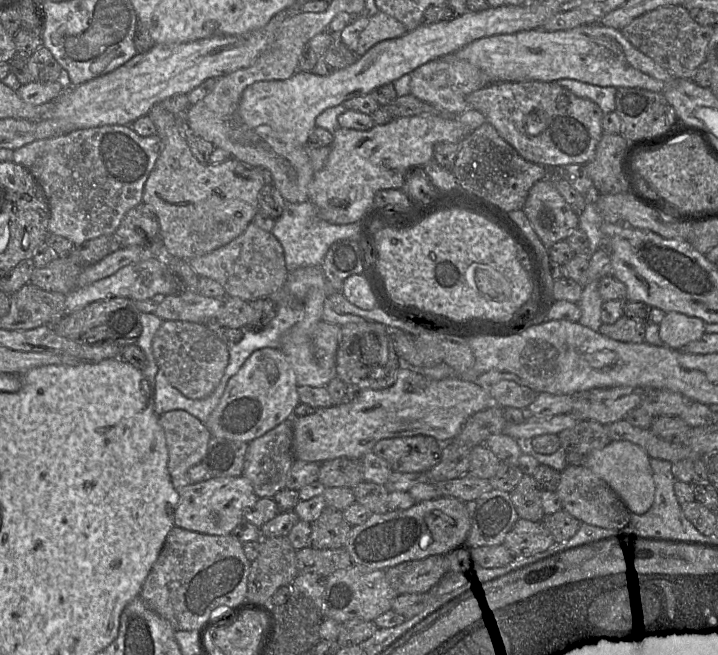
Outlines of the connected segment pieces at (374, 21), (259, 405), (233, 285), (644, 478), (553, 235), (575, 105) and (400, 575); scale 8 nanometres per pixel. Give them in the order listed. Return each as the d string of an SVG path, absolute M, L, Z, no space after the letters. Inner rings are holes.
M378 11L368 18L366 28L361 32L354 51L357 57L362 56L377 43L396 38L407 33L406 27L394 17Z
M280 348L258 349L229 379L219 404L205 424L214 437L249 443L293 418L293 411L300 403L297 387L293 368Z
M249 223L242 234L209 253L188 260L199 277L208 277L220 283L228 297L238 297L248 302L271 297L278 299L283 292L289 271L283 247L272 232Z
M613 440L604 448L586 454L584 466L604 480L634 514L644 514L652 507L656 491L654 475L650 457L640 446L626 440Z
M548 178L532 186L522 211L547 249L565 240L579 225L578 215Z
M522 81L501 82L489 84L470 93L466 97L469 108L482 113L499 136L510 144L525 160L542 165L547 169L558 169L569 164L586 165L592 161L596 154L597 145L603 135L602 118L604 116L600 107L589 99L576 96L568 89L556 82ZM534 110L542 111L546 116L545 129L536 136L524 133L524 117Z
M445 556L407 561L385 570L387 581L396 595L428 593L446 574Z

